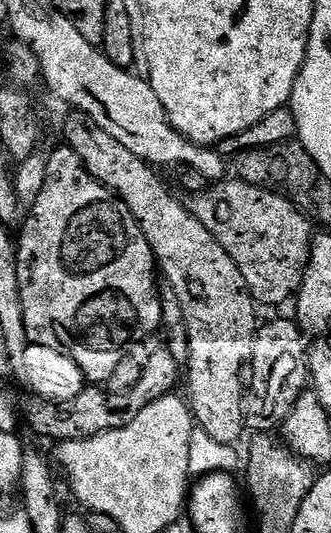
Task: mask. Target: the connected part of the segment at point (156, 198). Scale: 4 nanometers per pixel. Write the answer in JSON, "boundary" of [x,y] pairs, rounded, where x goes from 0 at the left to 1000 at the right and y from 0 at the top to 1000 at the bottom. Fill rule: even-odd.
{"boundary":[[[233,223],[199,233],[196,276],[215,278],[236,291],[278,334],[299,338],[329,360],[344,362],[387,386],[468,480],[474,508],[502,516],[502,525],[526,546],[517,548],[523,561],[538,565],[550,598],[562,602],[562,632],[574,636],[574,655],[559,677],[568,685],[568,696],[556,705],[559,720],[565,713],[559,741],[568,745],[574,769],[586,775],[589,797],[616,814],[640,814],[653,829],[716,835],[743,803],[737,700],[764,677],[767,636],[779,632],[785,614],[785,598],[779,600],[776,589],[767,587],[773,565],[755,553],[755,538],[737,529],[737,514],[725,514],[713,492],[701,492],[686,471],[628,437],[628,428],[571,398],[553,377],[547,383],[514,364],[456,310],[366,274],[363,266],[350,266],[350,259],[338,259],[338,251],[314,251],[314,244],[302,244],[302,236],[290,236],[275,225]]]}

